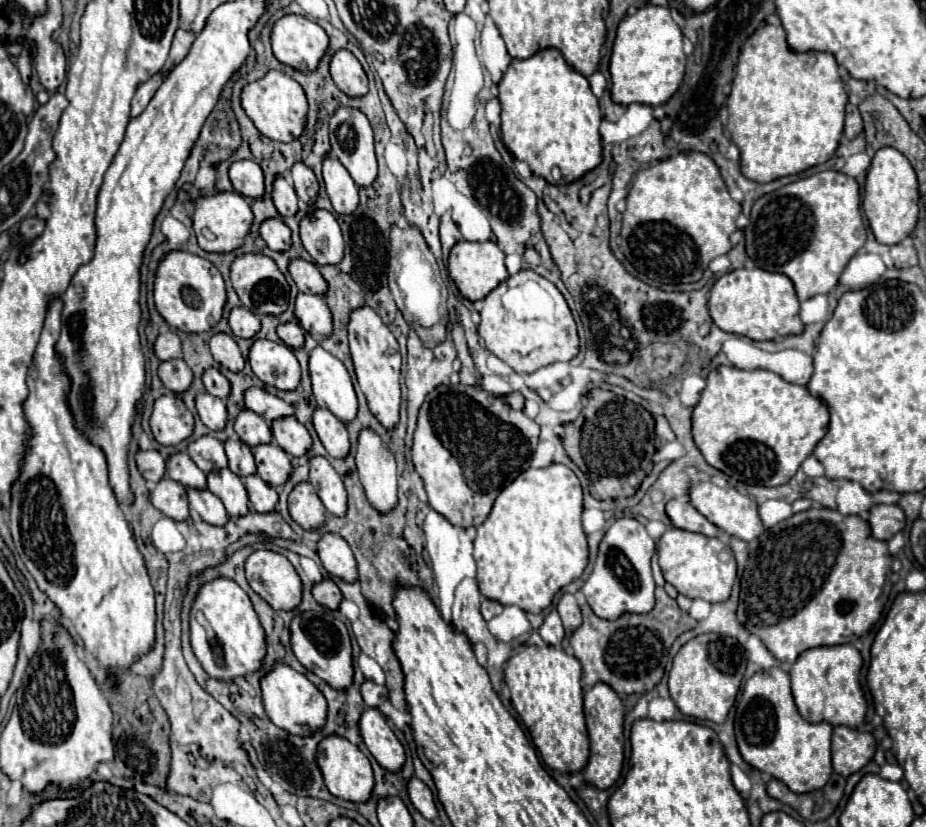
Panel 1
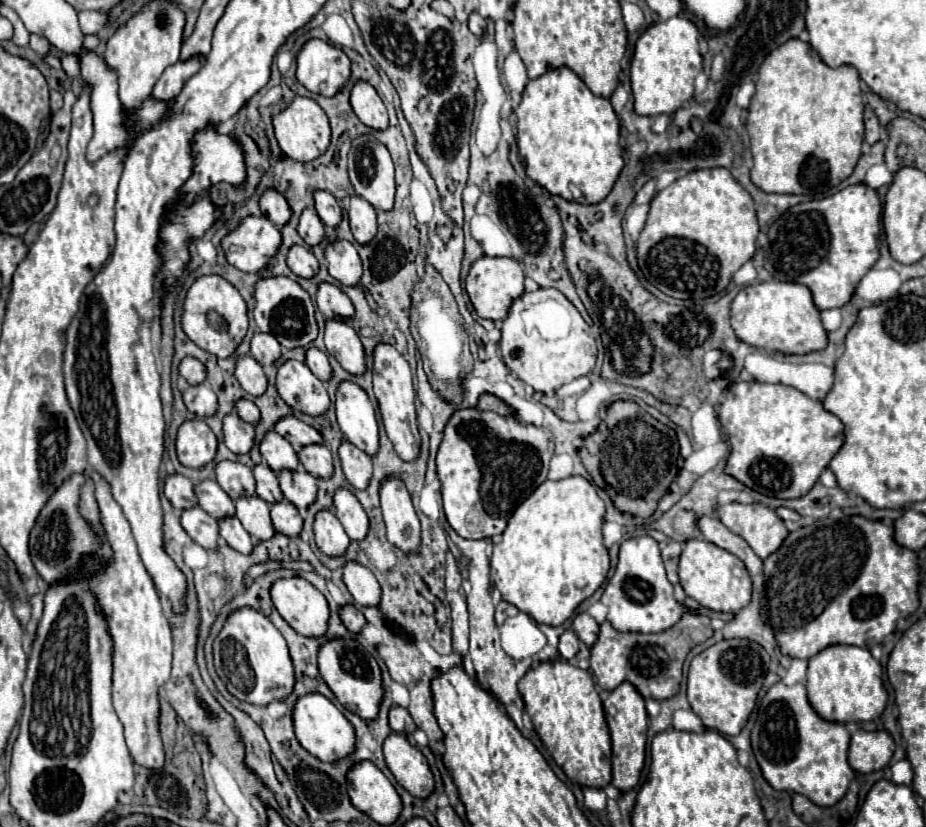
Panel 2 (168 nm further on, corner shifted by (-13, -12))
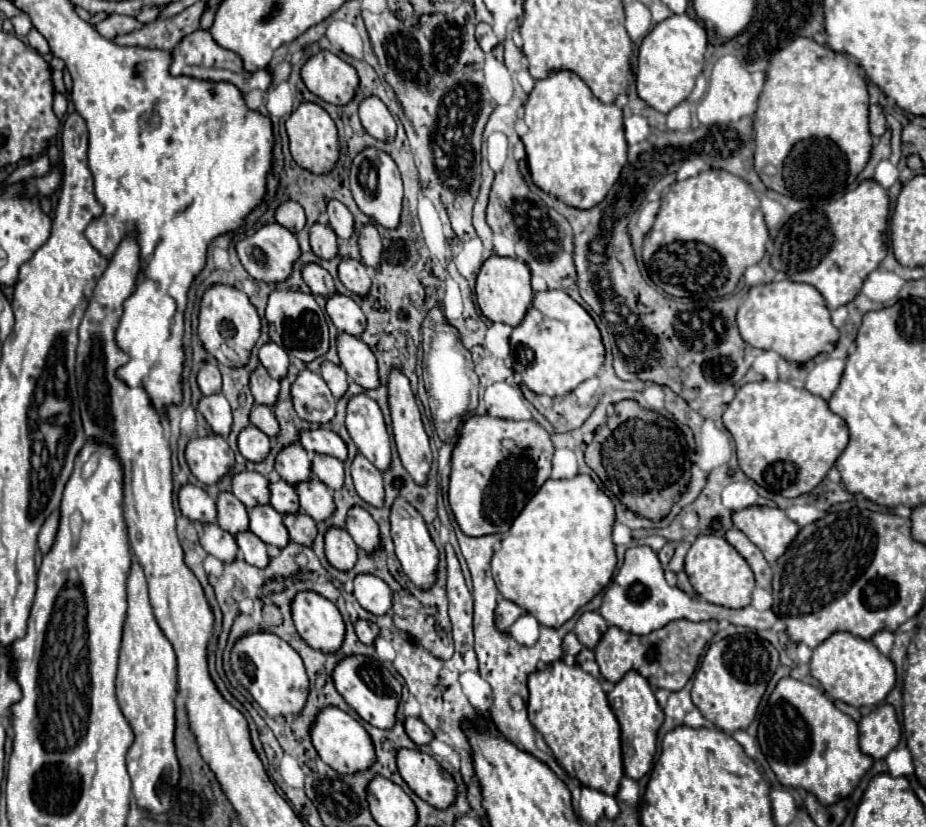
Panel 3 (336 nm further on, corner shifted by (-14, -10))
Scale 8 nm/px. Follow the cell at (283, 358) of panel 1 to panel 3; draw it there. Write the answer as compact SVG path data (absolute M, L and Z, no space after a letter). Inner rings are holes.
M309 369L297 375L291 387L291 397L297 415L309 423L323 425L335 417L335 397L331 395L321 375Z

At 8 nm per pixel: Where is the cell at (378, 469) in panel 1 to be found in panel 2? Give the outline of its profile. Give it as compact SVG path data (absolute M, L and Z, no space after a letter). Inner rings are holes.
M390 475L380 487L380 503L388 541L402 551L416 551L420 545L420 521L412 505L412 497L396 475Z

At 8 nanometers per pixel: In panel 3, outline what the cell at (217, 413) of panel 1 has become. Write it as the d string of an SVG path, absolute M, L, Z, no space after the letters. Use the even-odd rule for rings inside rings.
M249 425L239 435L239 451L249 461L255 461L255 463L263 461L269 455L269 449L271 449L269 437L263 431L259 431L255 425Z

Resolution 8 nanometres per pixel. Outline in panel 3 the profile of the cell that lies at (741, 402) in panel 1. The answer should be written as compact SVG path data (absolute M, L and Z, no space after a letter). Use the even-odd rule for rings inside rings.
M781 379L739 387L723 413L723 425L733 435L743 473L783 497L799 497L817 487L849 443L847 423L829 409L827 401Z

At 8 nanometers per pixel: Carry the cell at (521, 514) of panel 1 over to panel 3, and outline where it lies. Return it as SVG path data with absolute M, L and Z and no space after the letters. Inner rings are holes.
M575 475L563 481L545 481L537 495L513 521L509 533L503 537L501 549L491 559L493 579L499 593L531 613L541 625L553 629L561 627L577 613L579 607L589 603L603 587L611 583L617 565L615 545L611 541L613 523L613 501L599 489L599 485L589 475Z

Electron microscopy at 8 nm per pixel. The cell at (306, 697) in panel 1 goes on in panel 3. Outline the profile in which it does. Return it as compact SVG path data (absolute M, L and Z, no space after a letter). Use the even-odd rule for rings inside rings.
M337 707L321 709L321 713L317 715L317 721L311 729L311 739L313 739L313 745L319 753L319 757L341 775L353 775L353 773L365 771L365 769L373 767L377 761L373 741L369 737L369 733L365 731L365 727Z

